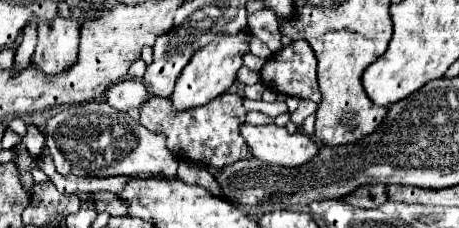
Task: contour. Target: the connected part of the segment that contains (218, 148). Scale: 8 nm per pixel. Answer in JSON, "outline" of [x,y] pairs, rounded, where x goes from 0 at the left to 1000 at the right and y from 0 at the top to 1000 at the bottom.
{"outline":[[[481,412],[464,430],[455,456],[394,491],[386,509],[373,500],[373,465],[364,456],[364,430],[329,421],[325,447],[307,474],[307,544],[325,579],[359,588],[364,640],[377,658],[381,684],[399,684],[407,702],[420,702],[429,719],[442,719],[451,737],[481,737],[490,719],[508,719],[529,693],[547,693],[547,658],[538,623],[521,588],[521,553],[534,535],[538,482],[529,474],[525,412]]]}

